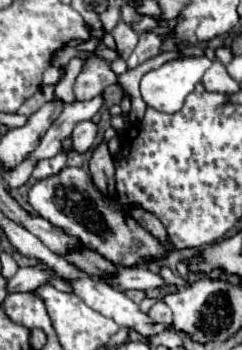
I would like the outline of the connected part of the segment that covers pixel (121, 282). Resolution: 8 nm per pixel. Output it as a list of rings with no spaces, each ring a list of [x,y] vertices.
[[[134,266],[134,268],[120,268],[114,278],[106,280],[110,286],[118,290],[154,290],[162,288],[166,282],[158,274],[150,272],[146,266]]]

